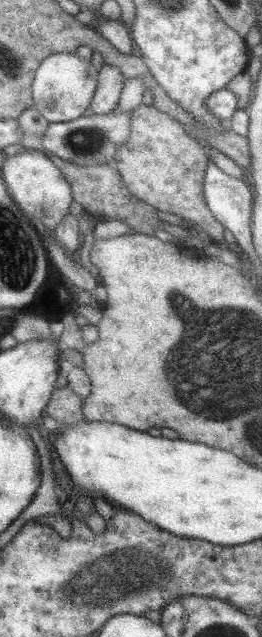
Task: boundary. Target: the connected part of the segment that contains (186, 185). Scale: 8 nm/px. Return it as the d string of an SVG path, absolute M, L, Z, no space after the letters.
M139 104L130 114L129 138L125 144L119 146L112 162L127 190L139 200L150 204L161 212L176 214L184 222L195 223L211 237L214 244L222 243L227 233L223 226L214 220L203 198L204 174L207 163L210 162L207 158L205 145L199 139L194 138L191 133L188 133L183 125L167 114L157 111L152 105Z

